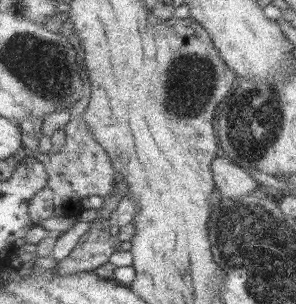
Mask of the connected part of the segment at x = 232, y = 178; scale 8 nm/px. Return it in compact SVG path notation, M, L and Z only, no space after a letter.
M216 156L211 161L213 180L215 187L224 199L239 199L252 194L258 187L259 182L250 175L250 172L238 167L230 159Z

